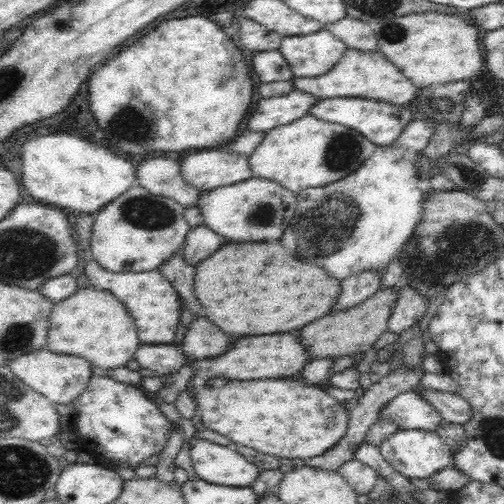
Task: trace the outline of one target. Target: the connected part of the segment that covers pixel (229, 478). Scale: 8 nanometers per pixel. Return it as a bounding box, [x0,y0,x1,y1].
[189,437,260,487]

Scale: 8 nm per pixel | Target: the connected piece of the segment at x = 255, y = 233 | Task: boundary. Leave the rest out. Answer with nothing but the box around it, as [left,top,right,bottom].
[196,177,297,242]

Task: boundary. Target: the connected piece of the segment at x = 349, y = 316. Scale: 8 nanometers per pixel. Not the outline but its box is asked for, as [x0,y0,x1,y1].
[296,286,402,359]

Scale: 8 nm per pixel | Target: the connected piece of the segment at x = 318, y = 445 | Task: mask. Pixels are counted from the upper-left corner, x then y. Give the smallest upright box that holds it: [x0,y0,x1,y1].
[194,378,350,459]

